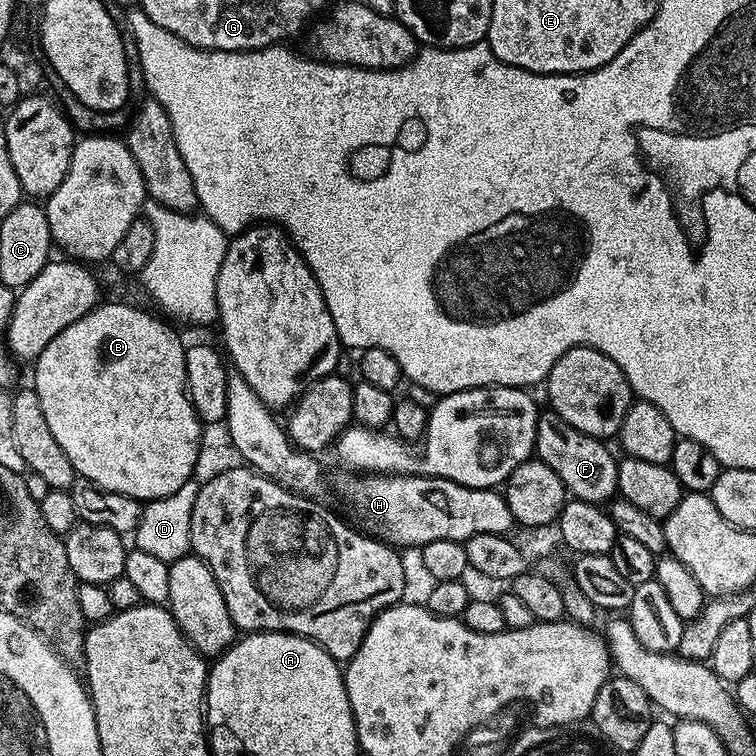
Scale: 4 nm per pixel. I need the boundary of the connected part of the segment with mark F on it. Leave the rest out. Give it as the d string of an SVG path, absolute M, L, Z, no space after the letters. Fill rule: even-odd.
M551 410L541 411L536 417L535 455L562 478L565 493L573 500L604 506L617 495L620 466L617 457L612 457L604 444L607 443L603 439L574 430L574 426Z

